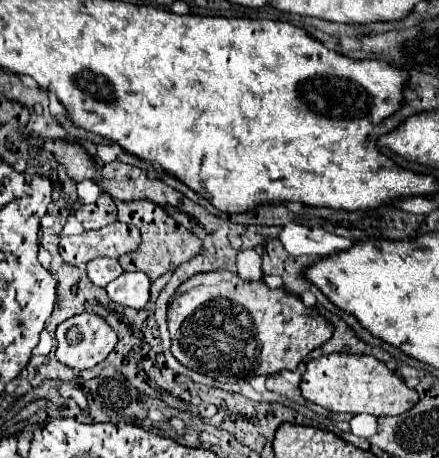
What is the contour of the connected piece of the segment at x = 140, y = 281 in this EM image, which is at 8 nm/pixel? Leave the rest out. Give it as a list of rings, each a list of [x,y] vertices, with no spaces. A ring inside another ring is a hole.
[[[144,271],[122,273],[118,279],[106,285],[106,291],[114,303],[142,309],[150,299],[150,279]]]

